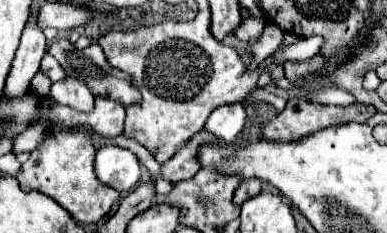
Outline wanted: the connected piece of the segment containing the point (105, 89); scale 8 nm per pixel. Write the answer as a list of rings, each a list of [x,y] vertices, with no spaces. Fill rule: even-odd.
[[[61,38],[61,40],[53,42],[53,44],[47,48],[47,52],[61,64],[61,68],[65,68],[67,76],[73,76],[73,78],[77,78],[77,80],[85,80],[85,84],[89,86],[89,90],[93,92],[93,96],[109,96],[109,98],[113,98],[113,100],[123,102],[125,106],[141,100],[141,94],[133,88],[129,74],[119,72],[119,70],[115,70],[113,66],[109,66],[109,62],[107,62],[107,58],[105,58],[105,54],[103,54],[103,50],[101,50],[99,44],[91,44],[89,48],[79,50],[79,48],[75,48],[67,38]]]

